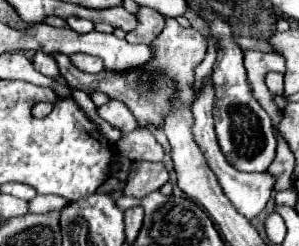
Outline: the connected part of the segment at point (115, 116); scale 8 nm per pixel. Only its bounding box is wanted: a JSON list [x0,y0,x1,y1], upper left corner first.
[97,99,137,135]

